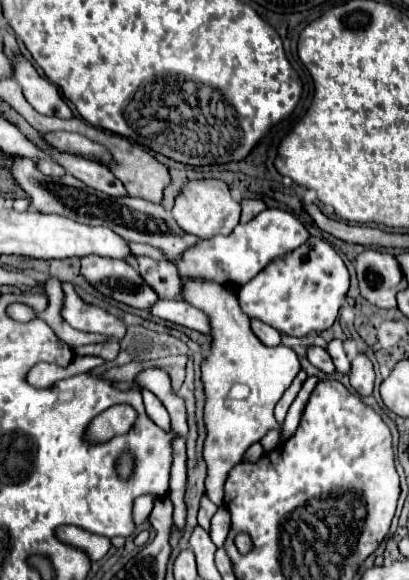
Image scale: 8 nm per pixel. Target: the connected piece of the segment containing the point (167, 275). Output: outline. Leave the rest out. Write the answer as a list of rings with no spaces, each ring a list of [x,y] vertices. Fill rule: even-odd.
[[[138,255],[138,269],[144,281],[158,293],[160,299],[176,299],[180,293],[178,269],[168,261],[156,261],[146,255]]]

